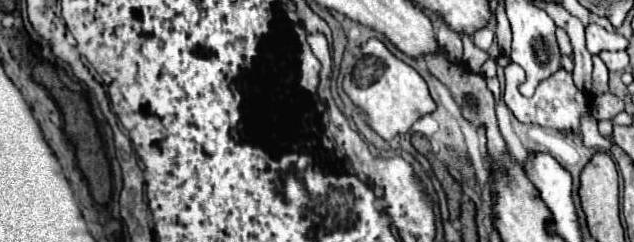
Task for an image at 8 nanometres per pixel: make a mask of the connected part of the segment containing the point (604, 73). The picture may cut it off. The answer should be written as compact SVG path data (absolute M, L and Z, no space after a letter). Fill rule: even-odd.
M594 55L592 61L594 61L594 75L592 75L594 91L598 95L602 95L602 93L608 91L608 69L606 69L606 65L602 63L602 59L598 55Z

